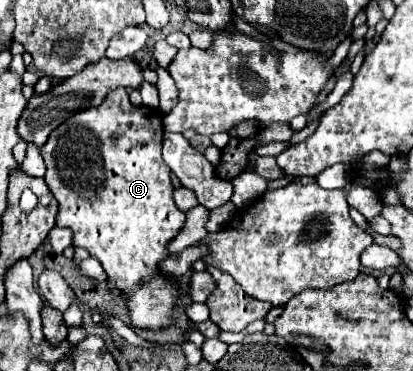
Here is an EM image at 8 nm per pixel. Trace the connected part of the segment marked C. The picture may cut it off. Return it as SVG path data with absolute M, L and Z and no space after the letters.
M117 88L109 92L101 106L81 108L61 122L41 146L47 164L45 182L59 202L55 224L73 232L73 244L87 248L107 272L109 284L127 296L131 322L135 328L161 330L171 324L171 312L177 300L175 280L159 272L159 262L169 256L169 240L183 228L185 214L173 202L171 170L161 158L163 118L161 112L147 106L133 106L129 92Z

